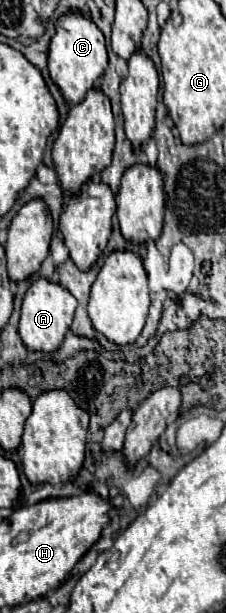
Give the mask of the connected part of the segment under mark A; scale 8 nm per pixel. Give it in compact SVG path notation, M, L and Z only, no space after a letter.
M39 276L35 282L31 282L31 286L27 288L25 298L23 298L21 324L19 324L19 334L21 334L21 340L25 342L25 346L29 346L33 350L43 350L43 352L57 350L59 344L63 342L65 332L71 326L75 308L77 308L77 300L63 284L43 278L43 276Z

